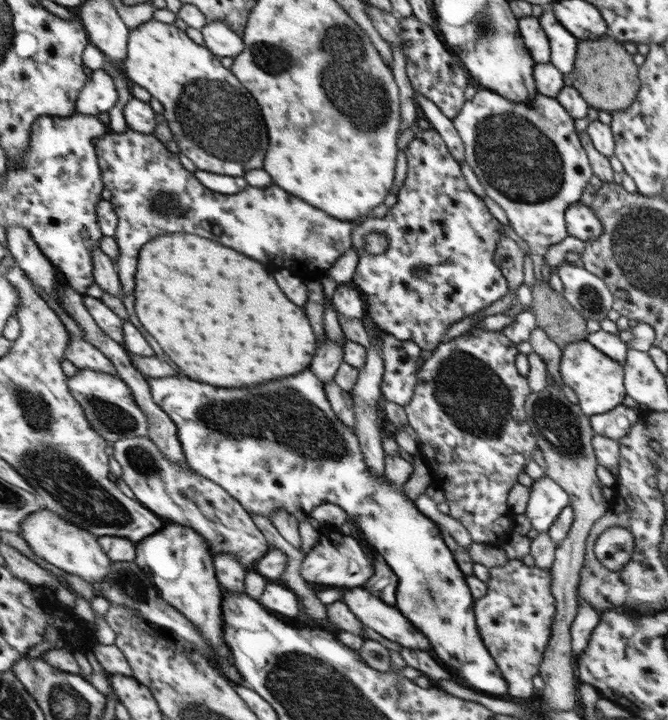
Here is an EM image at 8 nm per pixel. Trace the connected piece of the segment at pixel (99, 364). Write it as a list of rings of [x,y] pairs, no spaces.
[[[73,338],[69,350],[69,360],[80,370],[97,370],[108,374],[118,374],[112,359],[103,350],[86,338]]]

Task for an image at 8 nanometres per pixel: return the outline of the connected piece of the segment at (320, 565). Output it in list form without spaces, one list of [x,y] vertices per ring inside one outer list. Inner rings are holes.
[[[342,533],[333,534],[330,537],[320,535],[318,543],[308,552],[306,558],[302,561],[300,574],[308,582],[318,584],[326,584],[335,588],[352,588],[363,587],[370,577],[374,569],[370,558],[364,555],[364,550],[360,546],[360,542],[350,536]]]

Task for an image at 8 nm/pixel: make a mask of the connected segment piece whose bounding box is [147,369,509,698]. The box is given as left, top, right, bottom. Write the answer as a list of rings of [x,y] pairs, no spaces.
[[[312,369],[306,370],[306,372],[300,372],[298,376],[292,376],[292,378],[286,378],[286,380],[276,380],[276,382],[270,382],[270,384],[262,384],[262,386],[258,386],[258,388],[244,388],[244,390],[242,390],[242,388],[214,388],[212,384],[202,384],[202,382],[196,382],[196,380],[192,380],[192,378],[188,378],[188,376],[184,376],[184,378],[180,378],[180,376],[156,378],[148,375],[147,379],[153,388],[154,400],[179,426],[179,433],[185,448],[187,462],[195,472],[202,473],[202,476],[209,477],[212,481],[221,485],[225,490],[231,492],[250,513],[255,515],[262,515],[269,518],[273,515],[273,512],[277,510],[286,510],[299,521],[303,521],[310,517],[309,515],[312,513],[312,510],[320,504],[330,502],[331,504],[340,506],[340,508],[348,514],[348,522],[350,522],[350,524],[358,524],[358,528],[362,531],[366,542],[376,550],[376,554],[382,555],[384,561],[388,563],[388,566],[390,566],[394,574],[398,577],[398,586],[396,589],[397,602],[395,607],[408,621],[412,622],[424,636],[427,636],[428,640],[430,640],[430,644],[432,644],[432,654],[436,656],[456,678],[462,678],[458,680],[460,684],[464,684],[475,691],[478,690],[497,698],[504,696],[504,694],[508,692],[509,685],[506,685],[508,681],[505,679],[501,669],[498,668],[497,661],[495,661],[488,652],[482,640],[482,636],[480,636],[480,630],[478,630],[478,624],[476,624],[473,612],[475,600],[472,598],[470,588],[468,588],[466,575],[458,568],[458,564],[456,564],[452,552],[446,547],[442,536],[440,536],[438,526],[436,526],[430,518],[427,518],[419,512],[403,487],[394,485],[392,481],[384,476],[373,476],[373,472],[370,472],[370,468],[368,468],[369,464],[366,461],[365,454],[361,448],[355,430],[348,428],[334,412],[329,400],[326,400],[327,394],[324,394],[321,378],[318,377]]]

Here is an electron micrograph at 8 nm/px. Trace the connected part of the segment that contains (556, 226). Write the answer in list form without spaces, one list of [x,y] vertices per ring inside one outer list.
[[[477,87],[476,94],[471,100],[466,101],[466,106],[462,106],[461,114],[458,114],[457,118],[452,119],[453,126],[456,128],[458,135],[462,139],[465,152],[465,161],[471,166],[471,170],[475,172],[477,179],[481,186],[486,191],[486,194],[497,202],[503,210],[506,212],[506,216],[509,219],[509,224],[512,226],[512,230],[523,238],[528,247],[530,247],[531,258],[533,260],[534,277],[537,282],[542,281],[541,269],[544,264],[544,256],[548,247],[552,244],[558,244],[562,242],[568,235],[568,224],[565,220],[565,212],[570,206],[576,203],[580,203],[580,198],[584,192],[586,185],[590,182],[590,177],[593,174],[592,164],[588,157],[588,151],[583,145],[582,139],[575,128],[574,117],[569,115],[569,111],[556,100],[555,97],[549,97],[543,95],[541,92],[534,95],[534,100],[530,103],[514,103],[514,101],[506,99],[501,94],[494,92],[490,89],[484,89]]]

